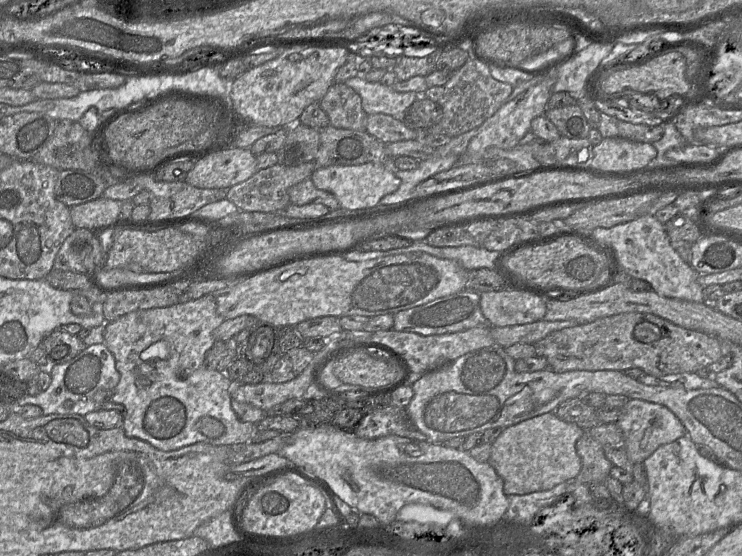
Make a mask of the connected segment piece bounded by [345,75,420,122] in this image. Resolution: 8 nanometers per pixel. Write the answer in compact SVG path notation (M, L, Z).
M356 76L345 84L359 94L362 108L368 114L387 114L403 122L405 111L418 99L415 92L397 92L380 82L369 82L364 77Z

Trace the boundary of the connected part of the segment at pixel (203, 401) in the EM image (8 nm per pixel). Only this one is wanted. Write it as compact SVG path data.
M212 294L184 303L171 306L137 310L127 313L114 321L105 323L104 344L115 357L116 369L120 373L120 381L113 390L111 402L122 404L125 407L121 428L128 437L143 440L153 447L162 451L178 450L195 443L207 443L213 445L237 445L247 444L252 441L257 432L257 425L251 422L241 421L231 407L232 397L230 394L231 380L225 372L218 372L205 365L206 353L215 343L215 331L224 319L218 314L217 304Z

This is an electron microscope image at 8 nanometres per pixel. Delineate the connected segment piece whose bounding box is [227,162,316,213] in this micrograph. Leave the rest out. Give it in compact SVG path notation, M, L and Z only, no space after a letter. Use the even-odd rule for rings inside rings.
M315 162L297 166L285 166L277 163L271 167L257 170L246 181L227 189L227 199L241 211L275 213L290 204L289 189L305 179L311 178L315 168Z

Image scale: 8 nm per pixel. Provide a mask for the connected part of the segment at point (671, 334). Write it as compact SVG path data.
M641 312L606 316L557 330L533 345L536 356L544 357L548 368L560 373L573 370L624 372L630 368L640 368L645 374L664 377L696 373L723 356L718 338L680 327L654 314Z

